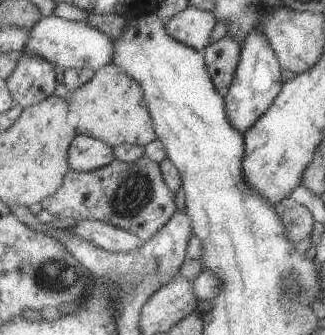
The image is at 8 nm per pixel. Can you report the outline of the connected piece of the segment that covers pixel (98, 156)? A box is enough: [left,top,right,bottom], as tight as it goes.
[68,135,114,173]

